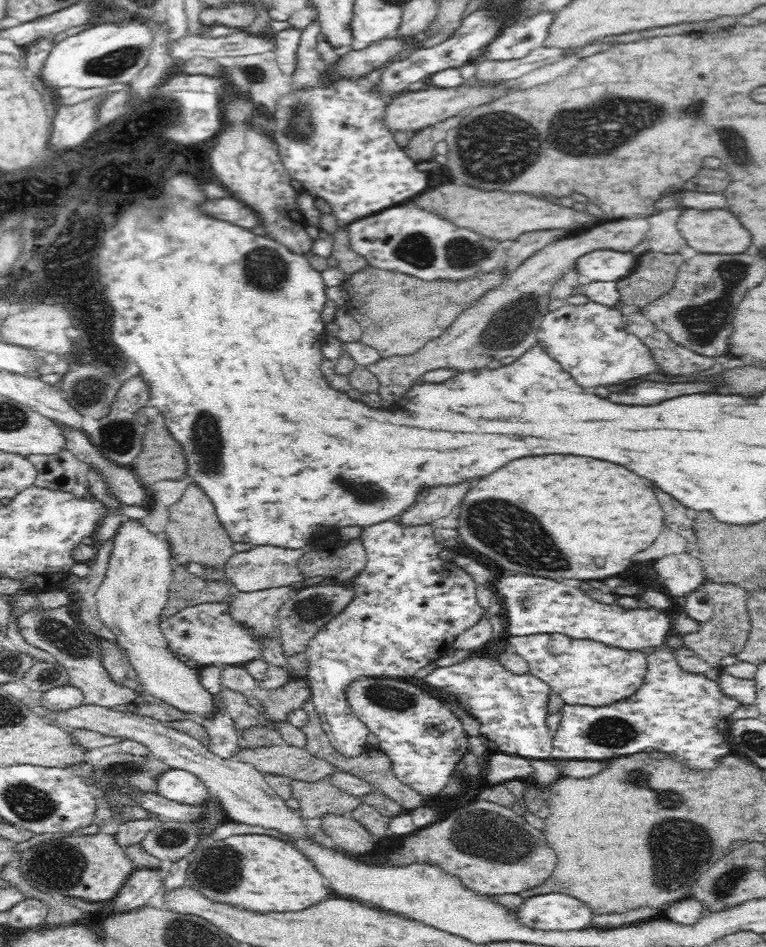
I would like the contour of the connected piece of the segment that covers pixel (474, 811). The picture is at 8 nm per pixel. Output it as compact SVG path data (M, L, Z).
M475 800L468 806L458 807L446 820L417 829L405 838L404 850L416 856L416 860L429 860L439 864L444 870L459 876L468 888L480 894L520 894L523 890L540 886L548 880L556 866L556 854L548 848L544 834L510 807L498 803Z

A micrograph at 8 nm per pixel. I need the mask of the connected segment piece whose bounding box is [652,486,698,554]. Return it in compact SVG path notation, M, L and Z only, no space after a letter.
M652 486L652 490L660 500L660 506L662 506L662 512L664 512L664 523L670 529L673 528L674 532L678 531L687 540L685 552L692 554L692 550L698 546L693 529L694 520L687 517L686 508L678 500L674 500L670 494L666 494L658 486Z

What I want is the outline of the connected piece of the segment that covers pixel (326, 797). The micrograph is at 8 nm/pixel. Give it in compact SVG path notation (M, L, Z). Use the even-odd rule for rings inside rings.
M328 778L315 783L292 781L293 798L300 804L300 814L306 819L322 819L324 815L349 816L361 804L357 797L338 788Z

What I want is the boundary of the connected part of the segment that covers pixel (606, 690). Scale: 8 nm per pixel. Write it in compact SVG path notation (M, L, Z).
M560 633L511 636L513 649L527 660L529 672L551 686L570 706L606 708L630 699L642 688L647 673L644 654L625 651L588 639L575 639Z

